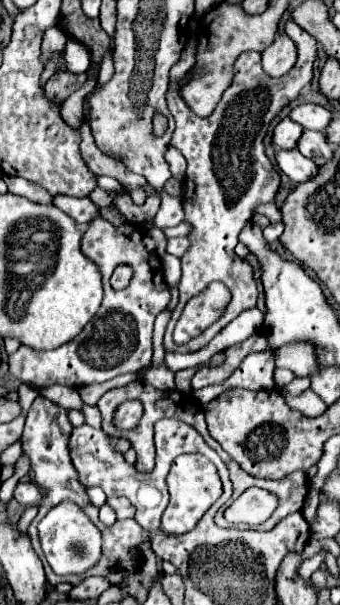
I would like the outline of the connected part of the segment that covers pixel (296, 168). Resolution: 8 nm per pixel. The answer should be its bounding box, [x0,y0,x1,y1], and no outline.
[276,149,318,183]

